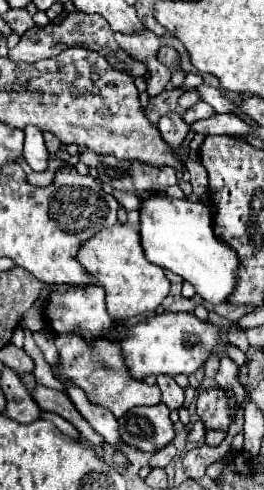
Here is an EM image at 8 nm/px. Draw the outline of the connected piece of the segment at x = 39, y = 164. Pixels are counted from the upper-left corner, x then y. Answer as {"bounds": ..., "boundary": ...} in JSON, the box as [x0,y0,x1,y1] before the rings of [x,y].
{"bounds":[24,127,50,171],"boundary":[[[26,127],[24,129],[24,161],[34,169],[34,171],[44,171],[46,161],[50,159],[42,133],[36,127]]]}

